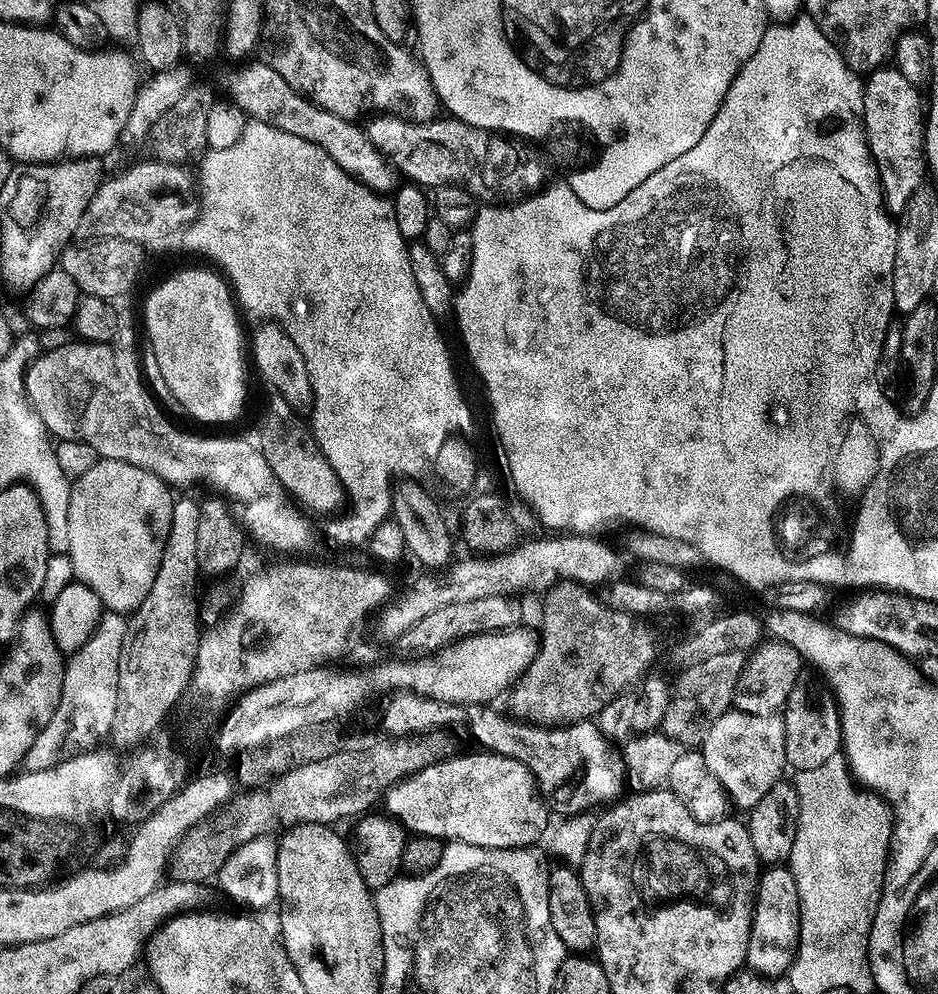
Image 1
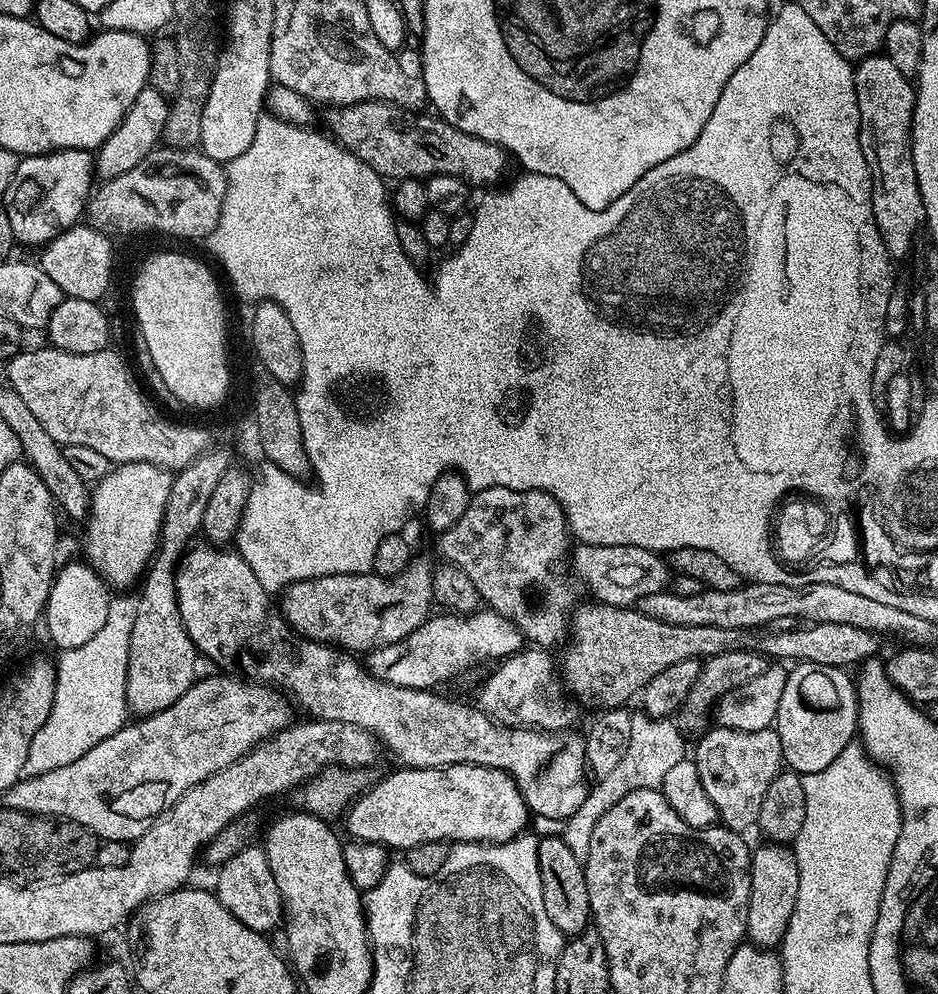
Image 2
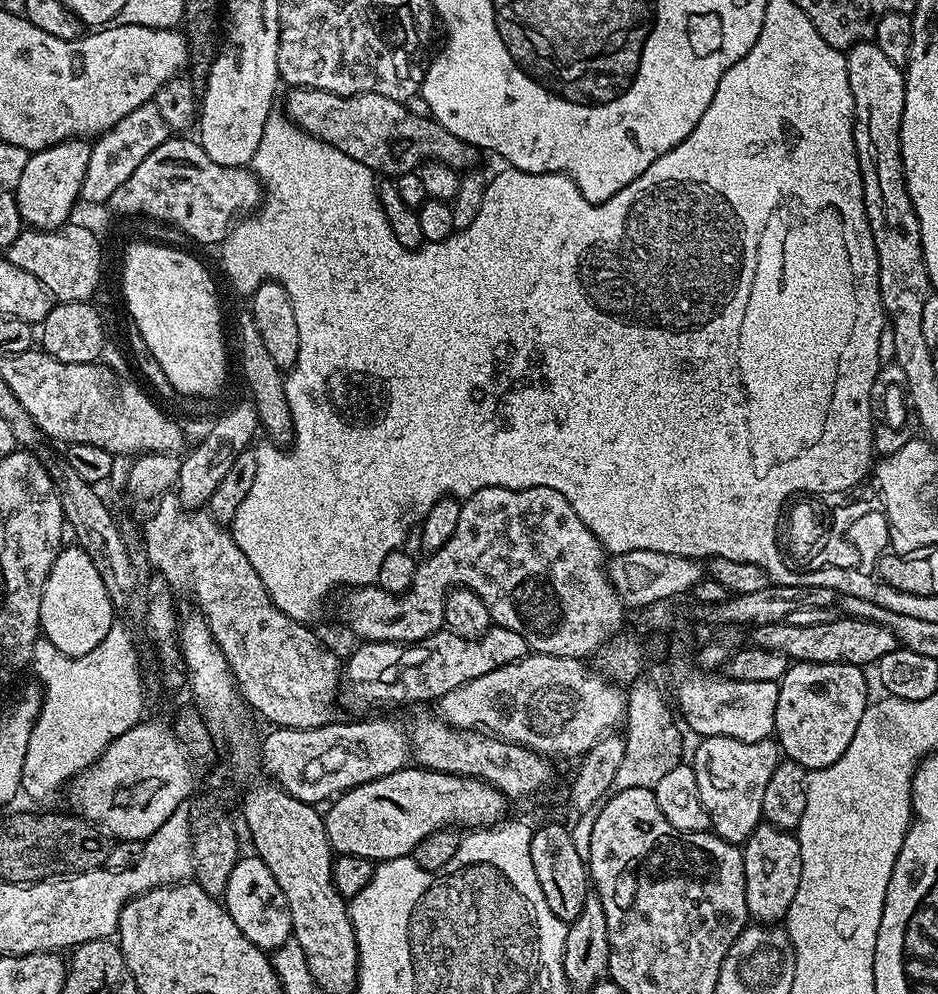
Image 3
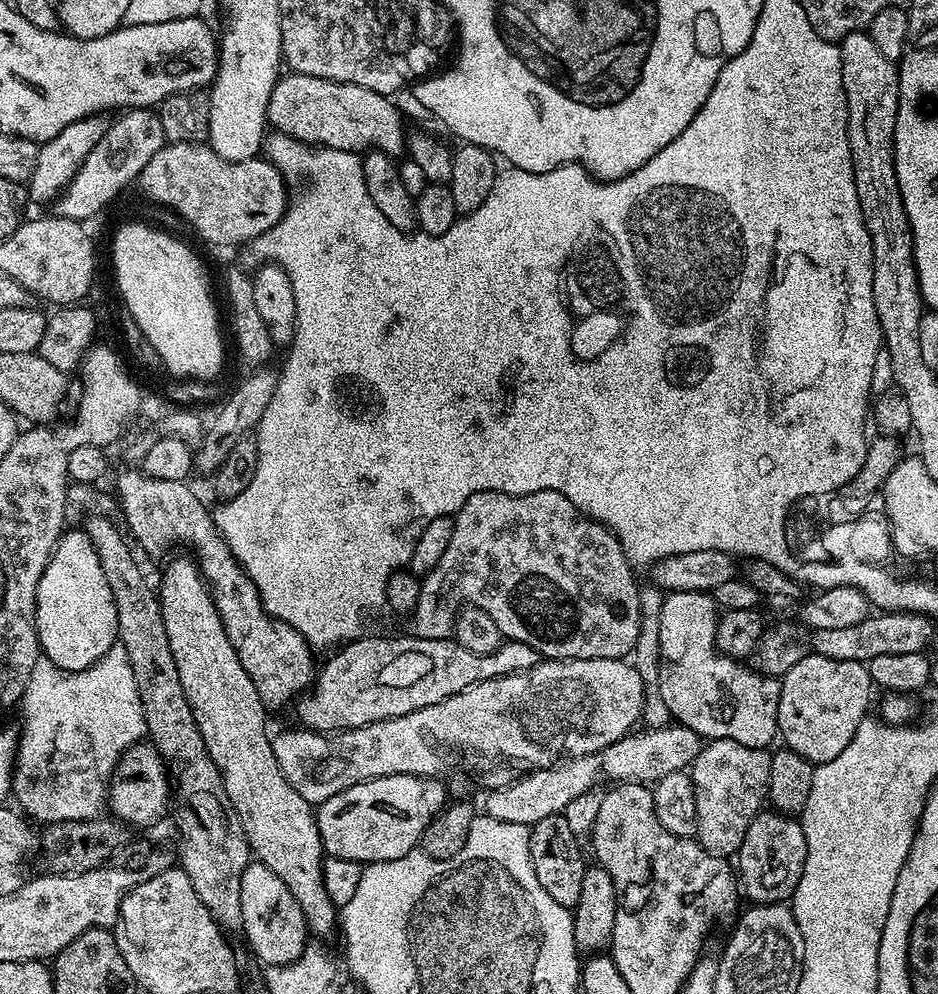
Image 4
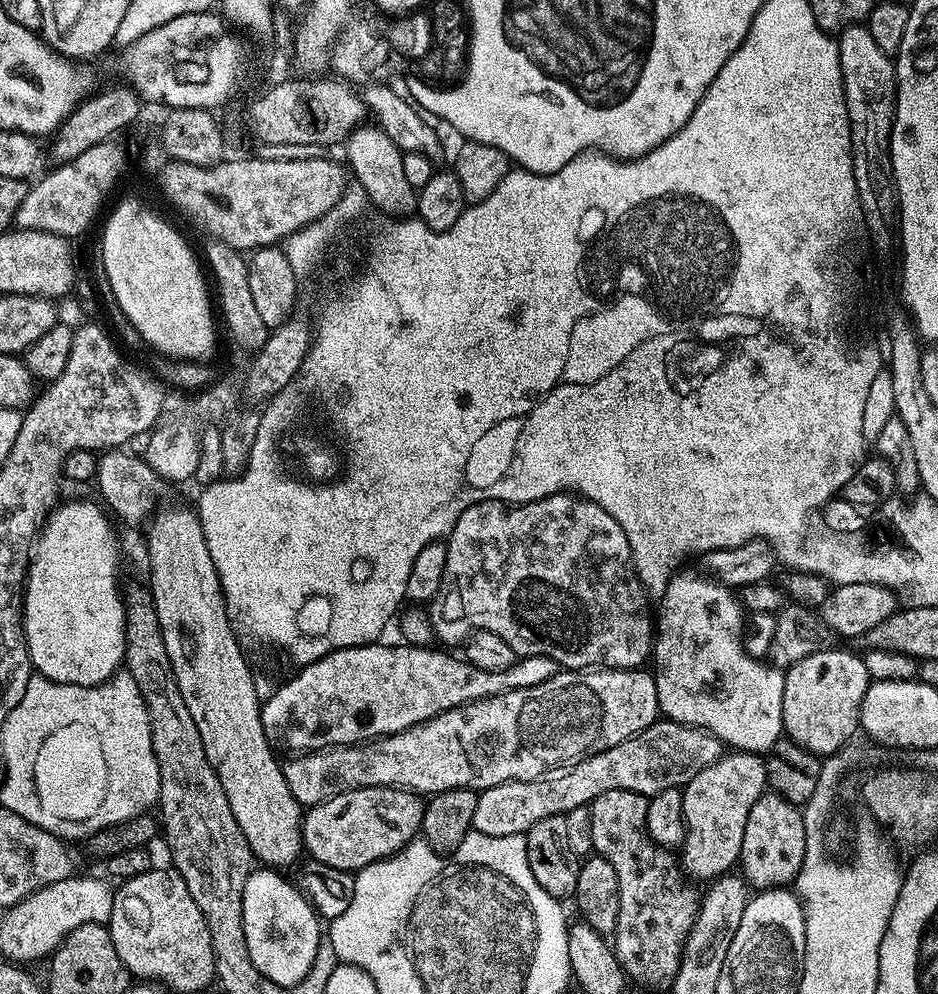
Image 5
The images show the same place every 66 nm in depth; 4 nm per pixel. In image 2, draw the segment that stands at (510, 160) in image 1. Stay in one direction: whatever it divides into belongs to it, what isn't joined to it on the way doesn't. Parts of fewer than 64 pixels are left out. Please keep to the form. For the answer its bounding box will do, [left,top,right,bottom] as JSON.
[324,100,510,186]

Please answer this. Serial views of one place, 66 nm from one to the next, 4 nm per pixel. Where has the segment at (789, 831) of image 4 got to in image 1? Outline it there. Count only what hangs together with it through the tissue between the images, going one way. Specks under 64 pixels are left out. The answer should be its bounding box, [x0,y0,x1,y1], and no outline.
[747,866,800,978]

